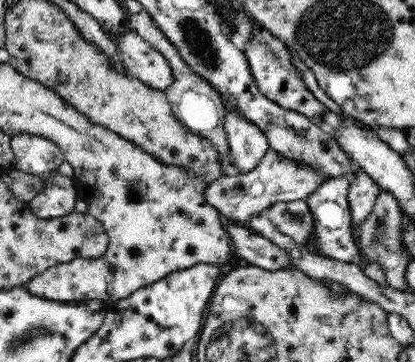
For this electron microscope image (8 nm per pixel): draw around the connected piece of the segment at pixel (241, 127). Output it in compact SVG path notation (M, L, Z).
M238 114L226 116L226 136L228 136L228 160L234 174L248 174L260 166L266 152L270 150L264 132Z

